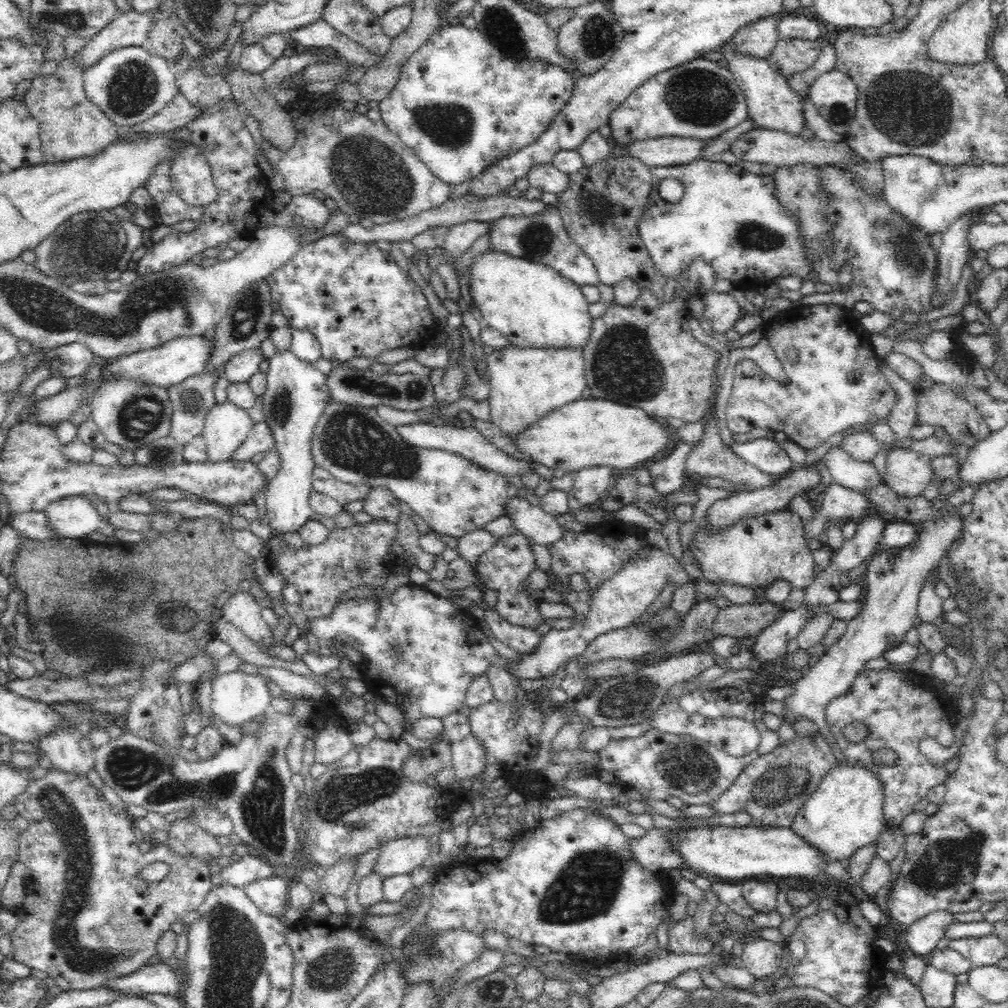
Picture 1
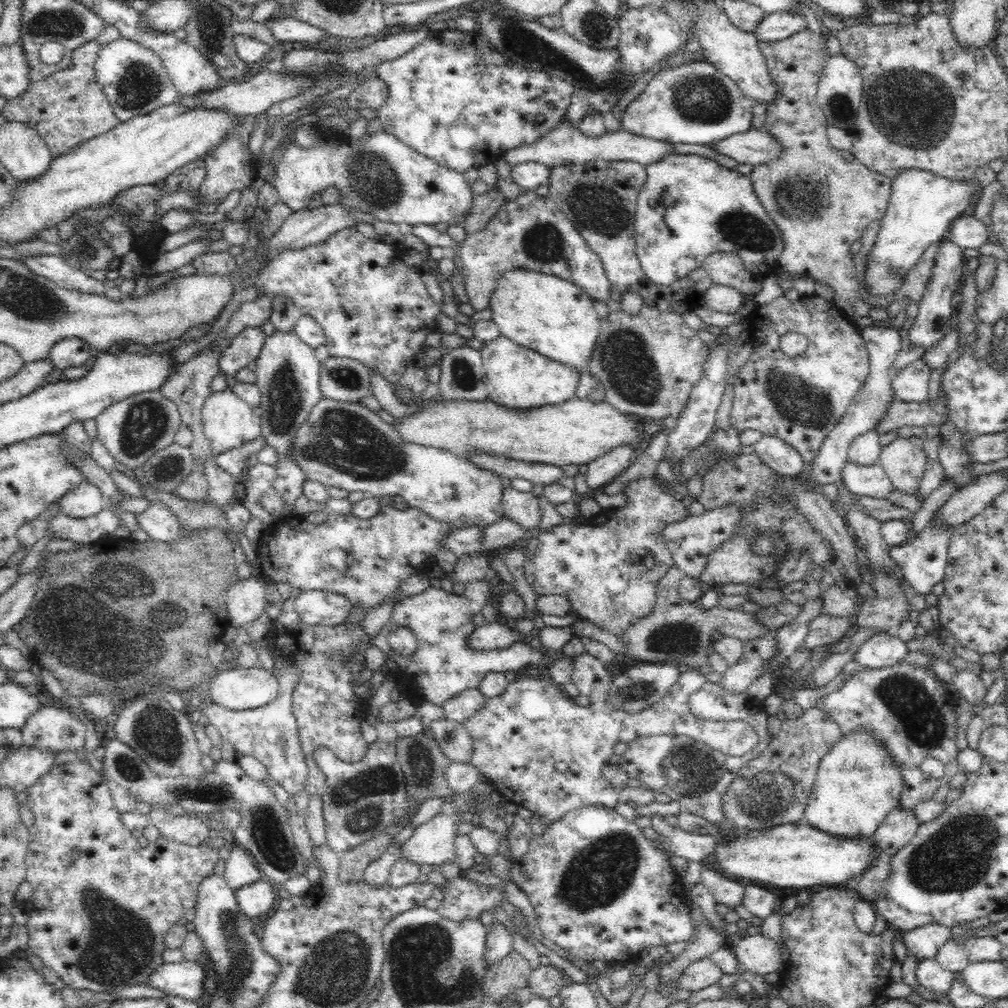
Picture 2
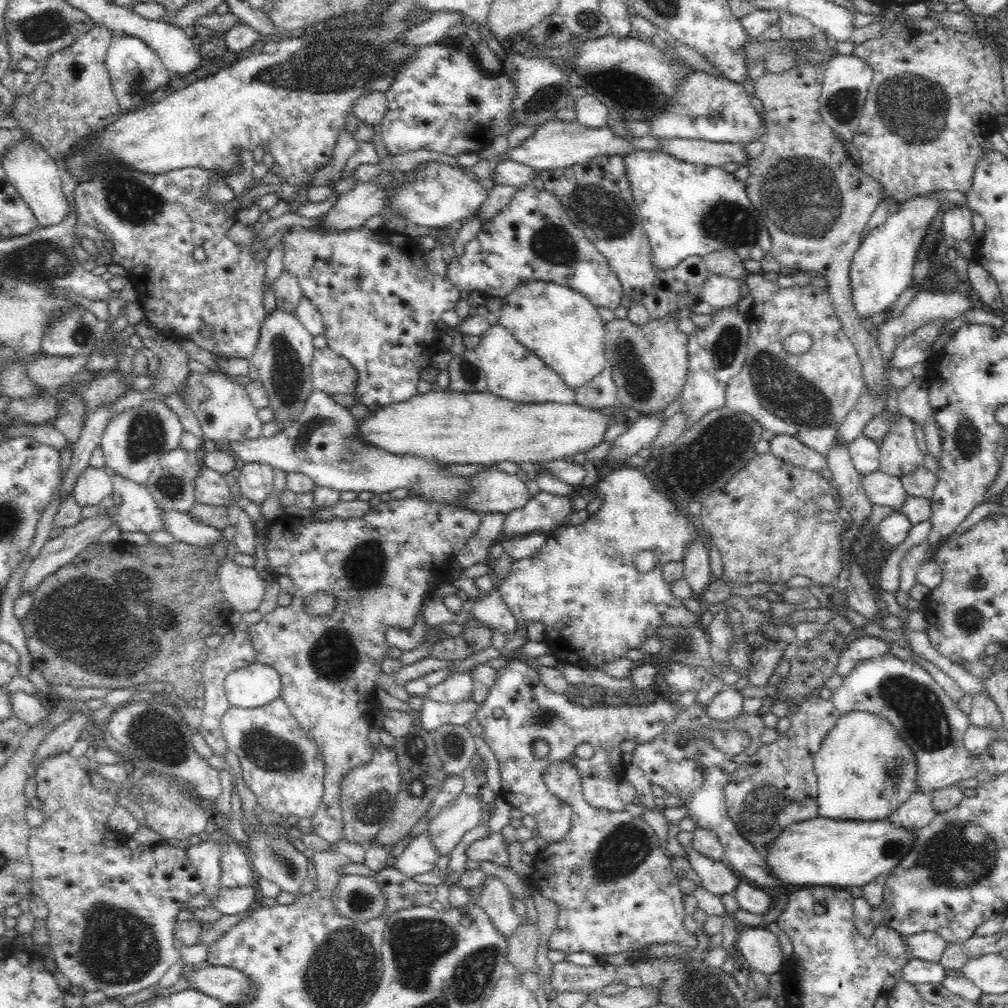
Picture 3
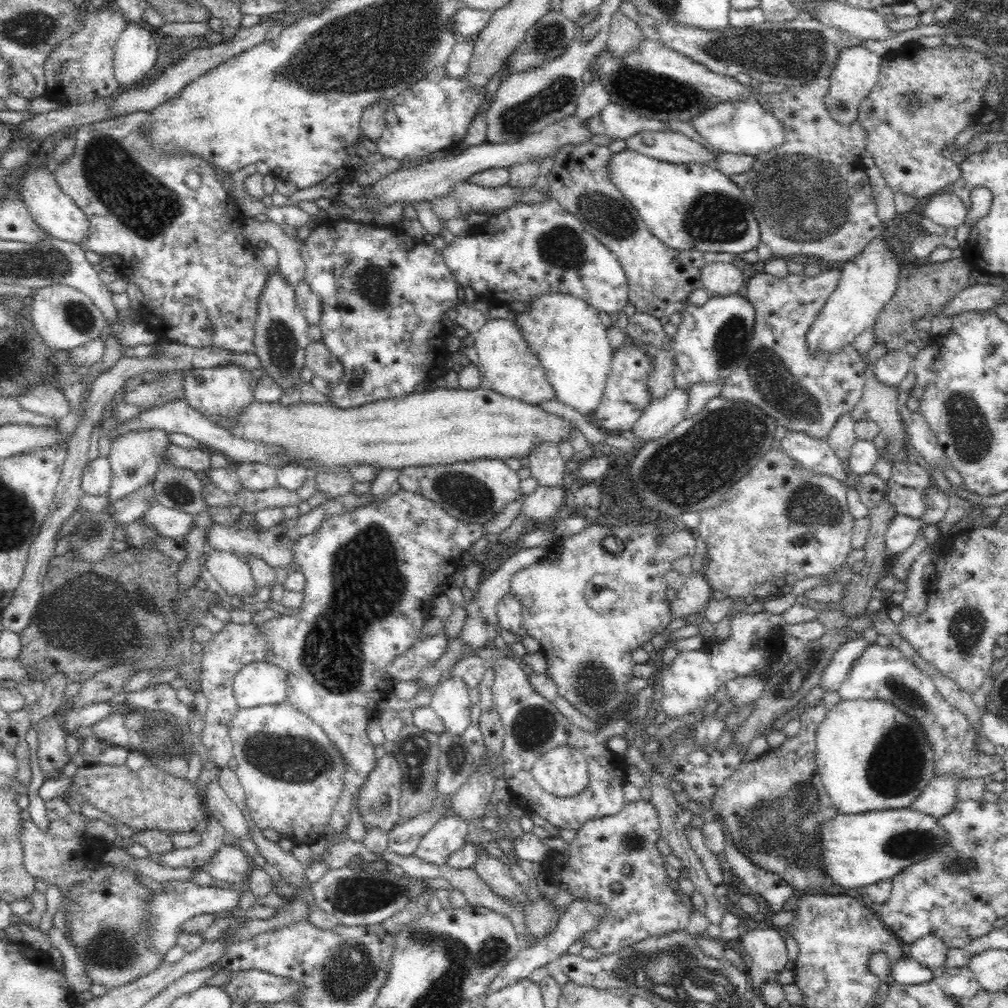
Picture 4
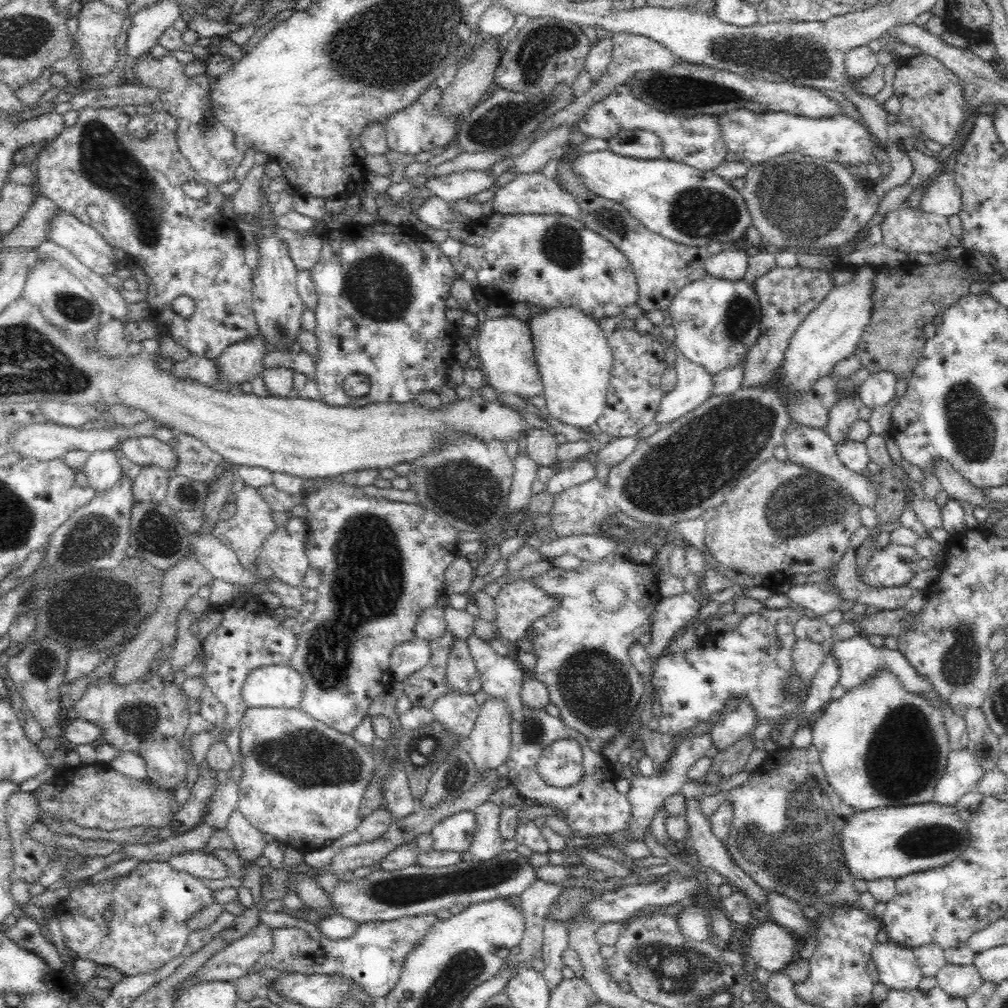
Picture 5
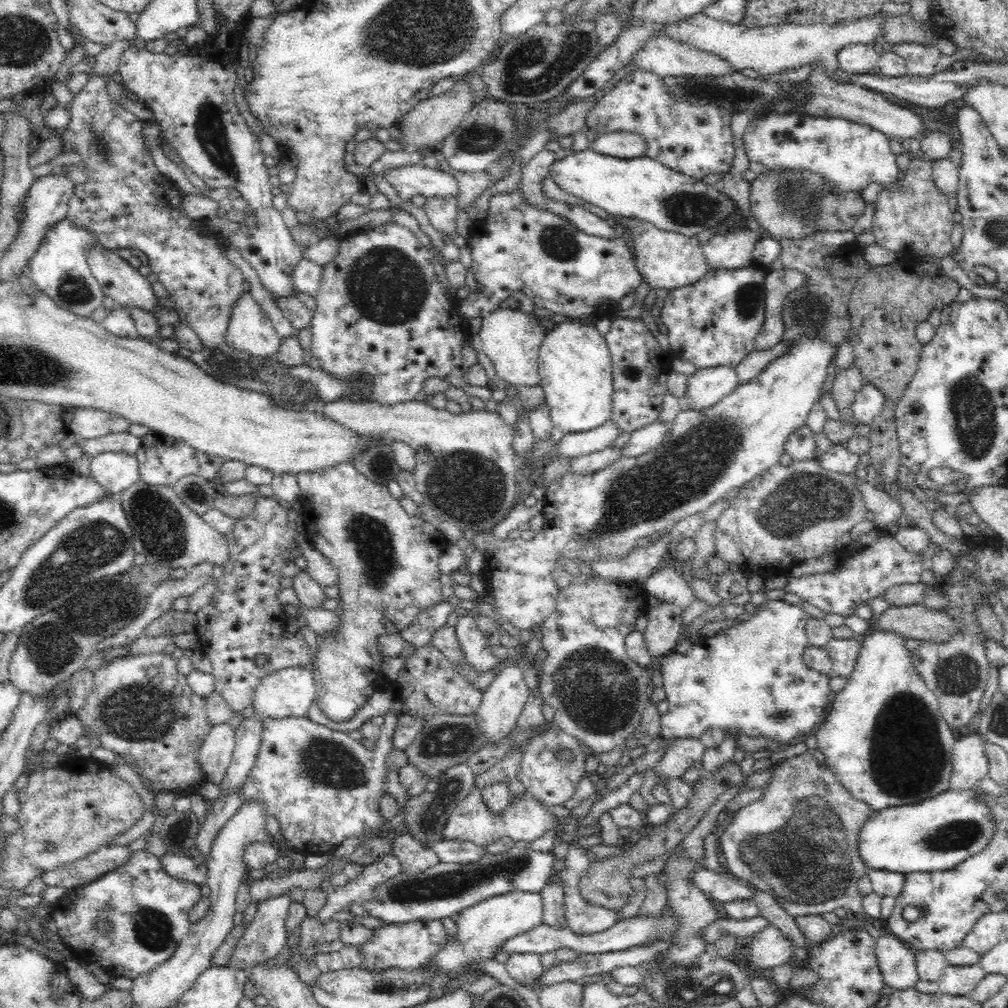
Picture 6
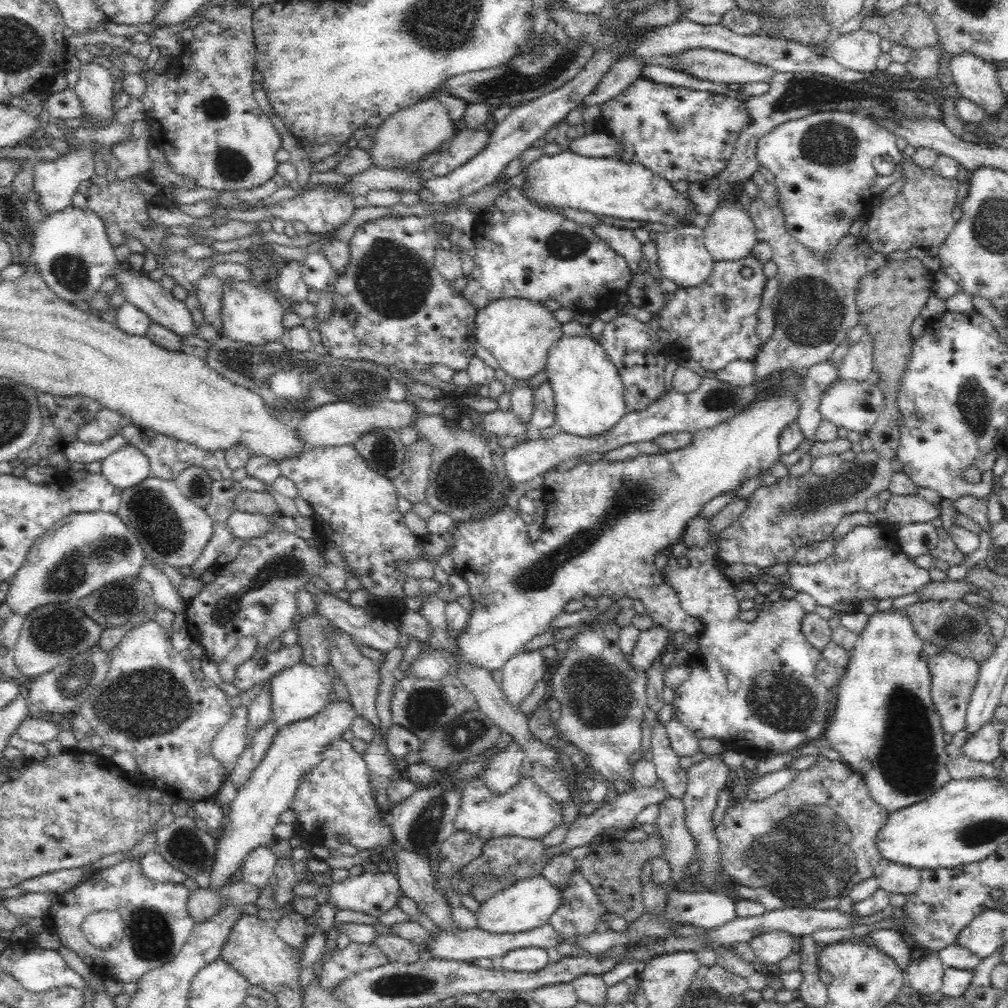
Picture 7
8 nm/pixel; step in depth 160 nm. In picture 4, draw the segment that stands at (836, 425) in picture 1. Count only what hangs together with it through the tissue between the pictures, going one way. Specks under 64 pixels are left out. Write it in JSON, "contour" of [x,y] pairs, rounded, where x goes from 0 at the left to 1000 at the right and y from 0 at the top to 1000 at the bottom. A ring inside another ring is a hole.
{"contour":[[[825,265],[821,269],[815,270],[811,274],[801,274],[800,272],[795,271],[782,272],[779,276],[772,276],[766,274],[766,272],[753,271],[744,275],[741,289],[738,291],[738,294],[740,294],[740,296],[749,306],[748,333],[746,337],[744,337],[737,354],[734,355],[735,359],[734,362],[732,362],[732,365],[726,371],[724,371],[724,373],[721,373],[718,376],[718,381],[715,385],[715,392],[718,395],[727,398],[740,398],[748,403],[753,403],[759,409],[759,411],[765,413],[773,421],[773,423],[778,423],[778,425],[782,425],[784,428],[799,429],[806,435],[821,435],[821,431],[823,431],[823,427],[827,425],[829,417],[831,417],[835,411],[842,410],[847,403],[849,403],[849,400],[855,393],[857,382],[859,381],[858,361],[856,359],[856,355],[849,347],[847,347],[844,342],[841,343],[839,347],[835,347],[833,351],[825,351],[825,353],[822,355],[822,353],[818,353],[817,351],[812,351],[812,353],[803,351],[799,339],[800,327],[802,327],[802,325],[804,325],[804,321],[808,319],[808,315],[810,312],[813,310],[813,306],[817,304],[819,296],[823,295],[827,291],[827,288],[829,288],[831,280],[834,276],[834,272],[835,268],[833,265]]]}

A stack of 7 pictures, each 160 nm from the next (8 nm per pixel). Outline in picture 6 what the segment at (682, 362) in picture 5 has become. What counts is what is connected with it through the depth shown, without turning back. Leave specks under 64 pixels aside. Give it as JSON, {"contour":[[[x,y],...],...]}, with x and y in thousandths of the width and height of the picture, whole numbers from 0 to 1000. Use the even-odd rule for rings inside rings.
{"contour":[[[728,363],[692,366],[684,373],[681,391],[674,397],[691,408],[704,405],[722,393],[733,381]]]}

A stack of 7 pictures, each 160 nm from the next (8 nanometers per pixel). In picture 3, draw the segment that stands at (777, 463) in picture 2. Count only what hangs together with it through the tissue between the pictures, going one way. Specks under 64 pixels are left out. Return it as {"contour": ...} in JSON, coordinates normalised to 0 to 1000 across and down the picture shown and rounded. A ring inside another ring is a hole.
{"contour":[[[769,432],[763,438],[763,447],[772,454],[784,458],[786,462],[796,463],[811,469],[815,468],[821,462],[819,452],[812,450],[806,446],[806,443],[800,442],[787,433]]]}

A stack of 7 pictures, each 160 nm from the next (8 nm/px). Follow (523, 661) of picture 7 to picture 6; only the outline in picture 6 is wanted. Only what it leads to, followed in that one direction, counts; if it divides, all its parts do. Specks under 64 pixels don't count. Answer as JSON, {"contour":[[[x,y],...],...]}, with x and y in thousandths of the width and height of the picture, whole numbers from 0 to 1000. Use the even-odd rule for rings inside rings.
{"contour":[[[514,657],[500,662],[491,671],[488,679],[479,687],[477,700],[472,706],[474,723],[476,723],[478,731],[482,733],[482,737],[492,737],[499,731],[506,729],[506,726],[512,721],[520,700],[522,700],[526,687],[520,675],[520,666],[514,660]]]}

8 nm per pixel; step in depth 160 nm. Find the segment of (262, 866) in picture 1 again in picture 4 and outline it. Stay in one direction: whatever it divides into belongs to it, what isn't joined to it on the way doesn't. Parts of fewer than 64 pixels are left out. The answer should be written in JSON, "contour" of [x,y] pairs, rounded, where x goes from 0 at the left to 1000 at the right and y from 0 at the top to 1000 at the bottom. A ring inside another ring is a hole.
{"contour":[[[221,837],[208,851],[208,855],[195,863],[210,868],[213,873],[236,876],[245,873],[250,862],[250,855],[238,838]]]}

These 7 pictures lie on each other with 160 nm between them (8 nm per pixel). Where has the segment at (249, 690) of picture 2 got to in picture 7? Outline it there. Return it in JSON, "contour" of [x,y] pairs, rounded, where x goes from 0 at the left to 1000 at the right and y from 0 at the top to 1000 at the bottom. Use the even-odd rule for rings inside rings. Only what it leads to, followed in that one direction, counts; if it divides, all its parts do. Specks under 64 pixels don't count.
{"contour":[[[302,658],[292,659],[286,663],[282,663],[270,672],[268,677],[268,688],[270,688],[270,711],[269,714],[274,717],[274,721],[288,720],[290,716],[304,714],[307,711],[313,710],[329,696],[328,688],[331,688],[330,675],[336,673],[325,669],[322,662],[311,662]]]}

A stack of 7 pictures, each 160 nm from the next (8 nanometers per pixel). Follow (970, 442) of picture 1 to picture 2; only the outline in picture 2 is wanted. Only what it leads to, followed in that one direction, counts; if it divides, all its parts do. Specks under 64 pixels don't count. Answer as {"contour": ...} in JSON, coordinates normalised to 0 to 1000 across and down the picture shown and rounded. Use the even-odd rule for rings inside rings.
{"contour":[[[933,389],[929,401],[923,402],[920,398],[914,400],[895,399],[888,396],[880,405],[876,414],[869,421],[871,431],[879,431],[896,423],[935,423],[938,415],[938,400]]]}

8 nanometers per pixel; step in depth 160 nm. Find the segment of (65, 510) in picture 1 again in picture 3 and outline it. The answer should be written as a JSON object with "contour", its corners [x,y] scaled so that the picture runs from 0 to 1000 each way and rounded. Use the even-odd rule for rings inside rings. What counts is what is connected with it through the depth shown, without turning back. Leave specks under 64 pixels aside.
{"contour":[[[88,461],[75,476],[73,494],[78,502],[95,502],[112,487],[111,475],[103,462],[94,464]]]}

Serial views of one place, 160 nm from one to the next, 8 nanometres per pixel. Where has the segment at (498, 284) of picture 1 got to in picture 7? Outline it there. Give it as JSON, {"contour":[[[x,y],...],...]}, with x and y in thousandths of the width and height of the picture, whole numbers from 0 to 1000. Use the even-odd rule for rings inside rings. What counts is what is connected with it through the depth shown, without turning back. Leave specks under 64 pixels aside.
{"contour":[[[559,333],[544,351],[543,378],[548,382],[551,393],[551,425],[572,434],[587,435],[607,427],[622,410],[619,397],[618,379],[611,362],[601,352],[596,343],[584,333]]]}

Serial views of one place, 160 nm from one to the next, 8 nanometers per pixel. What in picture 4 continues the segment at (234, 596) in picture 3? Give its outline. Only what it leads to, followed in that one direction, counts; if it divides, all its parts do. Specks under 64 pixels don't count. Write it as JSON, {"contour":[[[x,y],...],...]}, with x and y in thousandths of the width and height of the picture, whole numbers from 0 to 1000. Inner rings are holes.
{"contour":[[[206,544],[203,548],[202,562],[228,590],[237,594],[251,590],[249,563],[239,553],[224,546]]]}

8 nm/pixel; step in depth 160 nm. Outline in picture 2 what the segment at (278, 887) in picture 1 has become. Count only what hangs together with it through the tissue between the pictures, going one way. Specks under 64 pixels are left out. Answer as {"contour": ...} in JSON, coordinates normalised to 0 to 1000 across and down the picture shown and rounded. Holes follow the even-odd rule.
{"contour":[[[262,872],[233,882],[232,890],[234,890],[238,904],[255,913],[268,907],[275,900],[276,895],[272,877]]]}

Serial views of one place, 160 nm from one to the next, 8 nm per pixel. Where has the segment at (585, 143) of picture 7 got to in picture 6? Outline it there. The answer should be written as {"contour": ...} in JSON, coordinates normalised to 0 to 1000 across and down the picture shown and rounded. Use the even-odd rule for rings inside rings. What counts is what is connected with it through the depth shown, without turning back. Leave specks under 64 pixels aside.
{"contour":[[[606,131],[593,132],[590,138],[584,140],[583,147],[599,155],[611,155],[613,157],[631,157],[639,155],[641,142],[631,132]]]}

